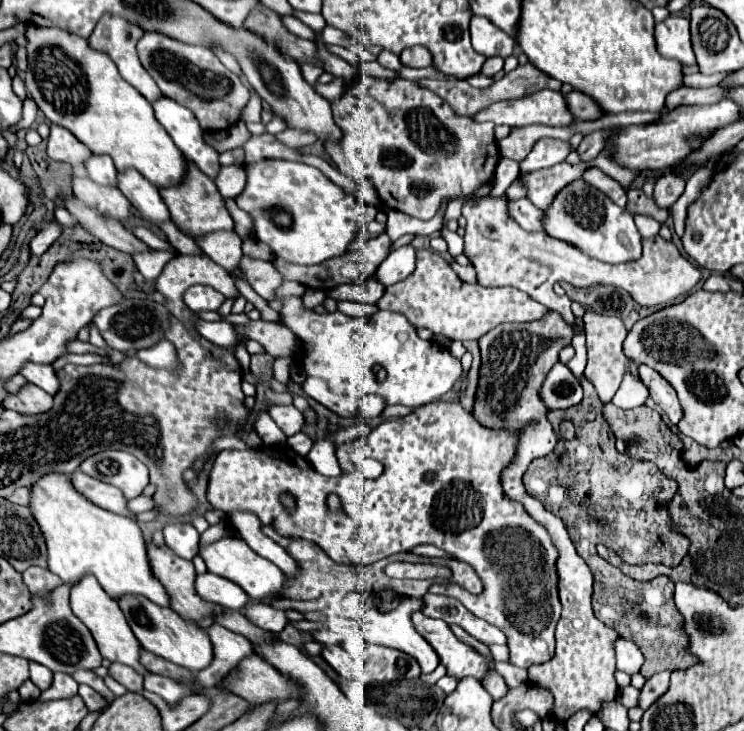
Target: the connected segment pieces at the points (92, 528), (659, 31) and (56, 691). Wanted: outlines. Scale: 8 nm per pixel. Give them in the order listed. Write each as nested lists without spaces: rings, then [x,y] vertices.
[[[49,473],[37,479],[31,485],[29,509],[47,543],[49,571],[59,575],[65,583],[73,585],[91,573],[111,597],[137,593],[157,605],[169,605],[163,585],[151,575],[145,541],[137,523],[91,503],[73,487],[69,475]]]
[[[669,15],[665,21],[655,23],[657,51],[667,59],[677,59],[679,63],[693,65],[695,55],[689,37],[689,19],[681,15]]]
[[[53,673],[53,683],[47,691],[43,691],[41,696],[36,700],[37,703],[41,701],[49,701],[55,699],[65,699],[71,695],[77,695],[77,683],[71,675],[67,673]]]

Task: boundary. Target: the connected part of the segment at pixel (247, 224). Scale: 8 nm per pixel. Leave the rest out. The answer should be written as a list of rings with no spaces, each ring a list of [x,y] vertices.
[[[227,199],[225,203],[227,203],[227,209],[231,211],[231,217],[235,221],[235,231],[239,233],[241,239],[249,239],[253,235],[253,219],[251,219],[251,215],[247,217],[247,213],[239,211],[237,205],[235,205],[235,201]]]

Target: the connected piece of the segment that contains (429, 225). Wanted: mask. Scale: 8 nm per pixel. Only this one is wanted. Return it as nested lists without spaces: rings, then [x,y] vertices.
[[[445,199],[445,201],[441,203],[441,209],[439,209],[437,215],[435,215],[433,219],[429,219],[429,221],[413,219],[413,217],[409,217],[409,215],[405,215],[405,213],[399,213],[399,211],[389,209],[389,211],[387,211],[387,235],[389,235],[393,241],[399,239],[399,237],[405,235],[405,233],[423,235],[423,237],[433,235],[437,229],[441,229],[441,227],[445,225],[443,213],[445,213],[445,209],[447,209],[447,203],[449,203],[449,199]]]

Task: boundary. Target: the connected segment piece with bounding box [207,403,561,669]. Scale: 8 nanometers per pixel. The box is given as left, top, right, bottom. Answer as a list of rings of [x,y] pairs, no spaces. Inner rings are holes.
[[[429,403],[429,405],[423,405],[423,407],[417,407],[415,413],[407,415],[407,417],[399,417],[399,419],[393,419],[393,421],[385,421],[381,423],[379,427],[375,427],[375,435],[367,435],[367,437],[361,437],[361,439],[353,439],[349,443],[343,443],[337,447],[337,459],[343,463],[343,471],[345,475],[343,477],[325,477],[321,473],[317,473],[309,461],[305,461],[303,457],[299,457],[291,447],[287,445],[269,445],[269,447],[257,447],[257,449],[243,449],[243,451],[221,451],[217,457],[215,457],[215,463],[213,463],[213,471],[211,471],[211,477],[209,477],[209,491],[207,491],[207,499],[209,503],[215,507],[215,509],[221,509],[221,511],[251,511],[255,513],[263,525],[271,525],[279,535],[283,537],[289,537],[289,539],[305,539],[305,541],[311,541],[315,543],[317,547],[321,547],[333,561],[337,563],[353,563],[353,565],[371,565],[375,561],[385,559],[389,555],[395,555],[399,552],[409,552],[413,547],[417,545],[435,545],[439,549],[445,549],[447,553],[455,555],[457,559],[463,559],[463,563],[469,563],[475,567],[475,571],[479,573],[483,585],[485,585],[485,591],[481,595],[471,595],[467,593],[465,589],[457,587],[457,585],[435,585],[429,589],[429,593],[439,593],[439,595],[447,595],[447,597],[453,597],[453,599],[459,599],[475,617],[481,617],[485,621],[489,621],[491,625],[499,627],[505,635],[507,635],[507,643],[509,643],[509,653],[511,653],[511,663],[517,665],[517,667],[523,667],[523,669],[529,669],[531,665],[541,665],[541,663],[547,663],[551,661],[551,657],[555,655],[555,625],[559,621],[559,615],[561,615],[561,603],[559,603],[559,597],[557,597],[557,573],[555,573],[555,547],[551,545],[551,537],[549,533],[539,527],[539,523],[531,521],[527,517],[527,513],[523,513],[523,507],[517,503],[517,501],[511,501],[505,493],[503,493],[503,487],[501,487],[501,481],[499,481],[499,473],[507,467],[507,463],[511,463],[511,457],[515,453],[515,441],[517,441],[517,435],[513,431],[491,431],[491,429],[483,429],[483,425],[479,425],[473,417],[471,417],[471,411],[465,411],[459,403]],[[359,455],[361,457],[373,457],[377,461],[381,461],[385,465],[385,471],[379,479],[363,479],[361,473],[357,471],[357,465],[359,465]],[[425,473],[431,473],[433,477],[431,479],[425,479]],[[283,493],[289,493],[293,499],[295,499],[295,509],[289,511],[283,503],[281,503],[281,495]],[[329,493],[337,493],[339,499],[341,499],[341,511],[331,511],[327,507],[327,495]],[[249,497],[257,497],[255,503],[249,507]]]

